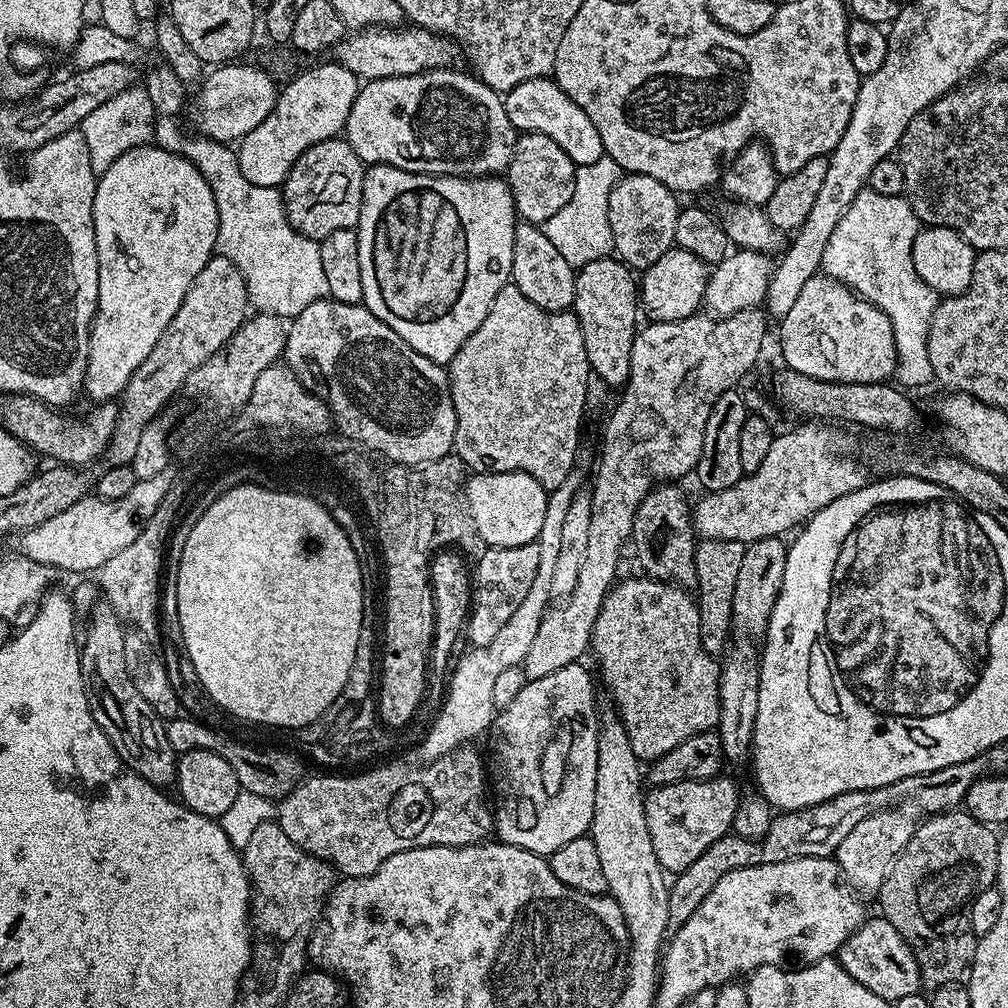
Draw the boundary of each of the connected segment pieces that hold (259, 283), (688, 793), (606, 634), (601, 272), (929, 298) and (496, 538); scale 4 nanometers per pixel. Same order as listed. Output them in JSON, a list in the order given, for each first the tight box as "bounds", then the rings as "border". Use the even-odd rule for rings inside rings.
[{"bounds":[184,134,329,320],"border":[[[185,134],[184,142],[192,144],[194,152],[188,154],[194,158],[194,165],[206,178],[210,190],[214,194],[214,202],[218,206],[218,238],[216,252],[228,257],[248,282],[249,303],[261,312],[273,313],[282,320],[291,320],[306,310],[312,302],[327,299],[329,287],[326,274],[322,269],[322,256],[319,241],[306,238],[296,232],[289,224],[284,210],[284,198],[280,188],[270,188],[255,179],[248,180],[246,173],[240,169],[240,160],[231,152],[229,145],[223,140],[211,140],[209,136]]]},{"bounds":[644,774,742,874],"border":[[[727,774],[713,776],[710,780],[661,784],[651,791],[644,797],[646,826],[650,830],[650,842],[654,842],[654,854],[668,874],[686,870],[686,866],[714,846],[718,838],[732,832],[734,814],[742,799],[741,793],[736,793],[735,782]]]},{"bounds":[590,574,720,762],"border":[[[637,574],[633,580],[622,580],[613,587],[607,598],[602,602],[600,613],[594,622],[590,652],[591,655],[596,655],[596,660],[600,663],[600,672],[604,675],[604,684],[608,687],[613,702],[616,703],[614,711],[620,718],[620,725],[626,730],[634,754],[642,762],[651,762],[662,758],[662,754],[670,754],[670,750],[674,750],[674,746],[682,746],[682,742],[686,742],[686,738],[694,738],[694,734],[713,731],[719,725],[720,664],[717,657],[711,656],[702,646],[700,627],[698,626],[698,606],[693,593],[689,589],[681,588],[678,584],[668,584],[664,580],[653,580],[651,576],[643,574]]]},{"bounds":[571,255,638,389],"border":[[[611,255],[601,256],[577,271],[571,311],[576,313],[582,326],[582,342],[586,342],[591,375],[605,380],[612,388],[619,389],[628,381],[631,348],[638,331],[636,308],[638,312],[638,280],[623,260]]]},{"bounds":[820,190,938,390],"border":[[[869,190],[859,192],[846,214],[842,214],[838,226],[834,226],[820,263],[823,275],[845,284],[863,300],[869,300],[890,320],[896,347],[894,380],[904,390],[931,385],[934,380],[928,331],[938,294],[918,278],[912,261],[914,238],[921,227],[920,219],[903,195],[887,197]]]},{"bounds":[466,472,547,548],"border":[[[525,472],[476,474],[466,484],[468,514],[475,520],[480,537],[493,548],[535,543],[540,536],[547,505],[547,489]]]}]

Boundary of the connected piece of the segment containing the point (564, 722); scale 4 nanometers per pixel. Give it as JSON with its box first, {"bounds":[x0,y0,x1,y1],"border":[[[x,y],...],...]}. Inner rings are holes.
{"bounds":[490,663,600,858],"border":[[[583,663],[562,666],[562,670],[554,670],[554,674],[546,674],[546,678],[529,680],[518,690],[518,698],[510,702],[510,706],[499,709],[494,720],[492,736],[492,760],[490,756],[490,780],[496,783],[496,792],[500,797],[494,800],[494,832],[499,843],[518,846],[522,850],[530,850],[545,858],[554,854],[554,850],[566,846],[566,842],[574,842],[574,838],[585,835],[591,829],[594,818],[594,782],[598,778],[598,734],[600,718],[596,708],[596,688],[592,685],[592,676],[584,669]]]}

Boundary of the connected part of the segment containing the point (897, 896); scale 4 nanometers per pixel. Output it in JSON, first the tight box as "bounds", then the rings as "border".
{"bounds":[878,810,998,990],"border":[[[963,810],[938,812],[917,823],[916,832],[906,842],[902,854],[894,862],[886,882],[882,882],[878,893],[879,915],[902,934],[920,967],[920,979],[929,989],[935,990],[944,985],[959,985],[972,969],[972,959],[976,953],[978,939],[972,931],[970,910],[974,898],[982,890],[993,887],[998,870],[998,836],[989,825],[978,822]]]}

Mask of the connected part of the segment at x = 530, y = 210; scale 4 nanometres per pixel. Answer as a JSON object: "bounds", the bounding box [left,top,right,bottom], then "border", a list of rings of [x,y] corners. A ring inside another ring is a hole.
{"bounds":[506,132,578,225],"border":[[[525,132],[515,142],[514,154],[506,169],[506,179],[514,198],[517,217],[525,224],[543,225],[566,202],[570,202],[570,194],[574,194],[574,178],[578,165],[571,160],[554,142],[554,138],[546,138],[546,134]]]}

